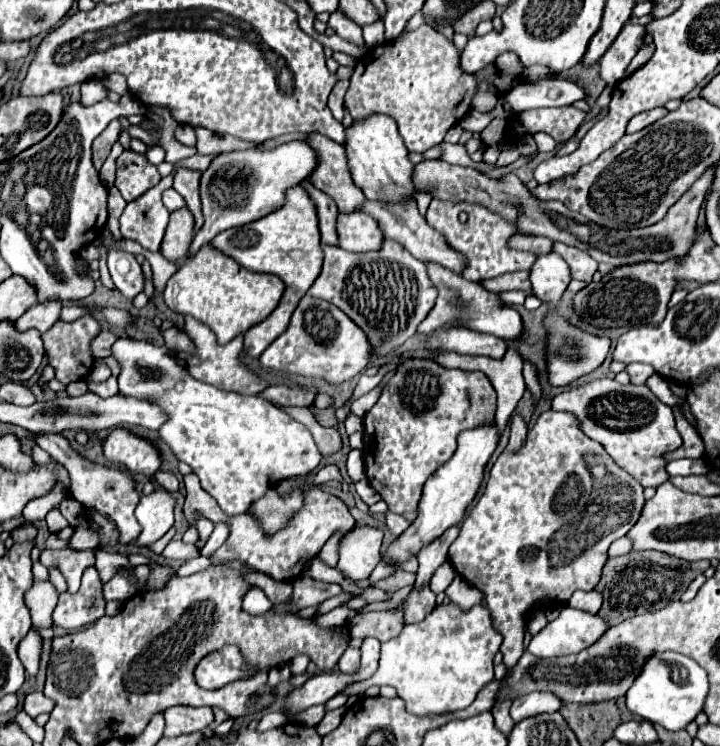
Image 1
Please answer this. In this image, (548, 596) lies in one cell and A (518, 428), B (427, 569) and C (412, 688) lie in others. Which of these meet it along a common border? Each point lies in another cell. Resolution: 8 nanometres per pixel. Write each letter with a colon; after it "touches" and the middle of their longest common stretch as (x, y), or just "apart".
A: touches (521, 446)
B: touches (453, 541)
C: touches (493, 626)

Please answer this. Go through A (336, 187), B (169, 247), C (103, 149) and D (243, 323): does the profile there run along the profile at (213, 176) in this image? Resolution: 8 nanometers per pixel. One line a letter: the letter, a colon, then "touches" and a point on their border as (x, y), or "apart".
A: touches (314, 157)
B: touches (189, 244)
C: apart
D: touches (195, 253)

